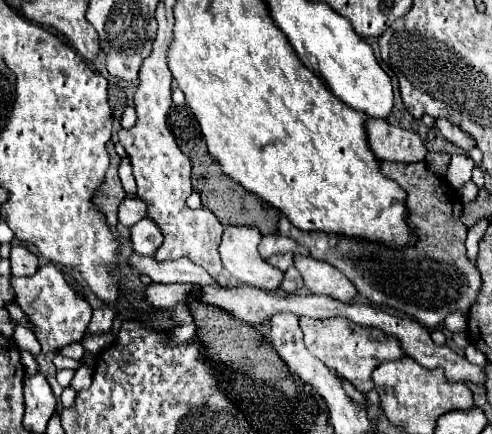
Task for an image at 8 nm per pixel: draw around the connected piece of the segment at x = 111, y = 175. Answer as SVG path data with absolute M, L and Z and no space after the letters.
M109 141L106 144L106 150L110 154L110 168L106 172L106 180L102 182L100 190L96 192L94 204L100 212L104 212L106 216L106 224L114 230L116 228L116 214L118 214L118 204L124 200L126 192L120 186L120 178L118 178L118 164L120 164L120 156L114 150L114 144Z

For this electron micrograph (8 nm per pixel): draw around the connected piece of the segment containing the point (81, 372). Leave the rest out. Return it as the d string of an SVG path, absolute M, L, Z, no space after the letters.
M80 366L80 368L76 370L76 374L74 374L70 386L72 386L76 392L80 392L80 390L90 388L90 384L92 384L92 368L88 368L88 366Z

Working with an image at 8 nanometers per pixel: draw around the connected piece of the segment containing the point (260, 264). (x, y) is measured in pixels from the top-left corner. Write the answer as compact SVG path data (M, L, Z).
M226 226L218 252L224 268L238 282L274 292L280 288L284 274L278 268L266 264L258 254L260 238L262 234L258 228Z

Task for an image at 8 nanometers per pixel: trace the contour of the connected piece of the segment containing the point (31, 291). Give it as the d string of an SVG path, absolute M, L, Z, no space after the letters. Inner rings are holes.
M48 262L48 264L40 266L34 276L28 276L28 278L10 276L10 280L12 280L16 304L22 308L26 320L32 324L32 332L38 338L42 352L46 352L46 354L56 352L70 342L82 340L82 336L90 324L90 318L92 318L92 308L80 294L76 294L66 284L66 280L62 278L62 272L56 264Z

